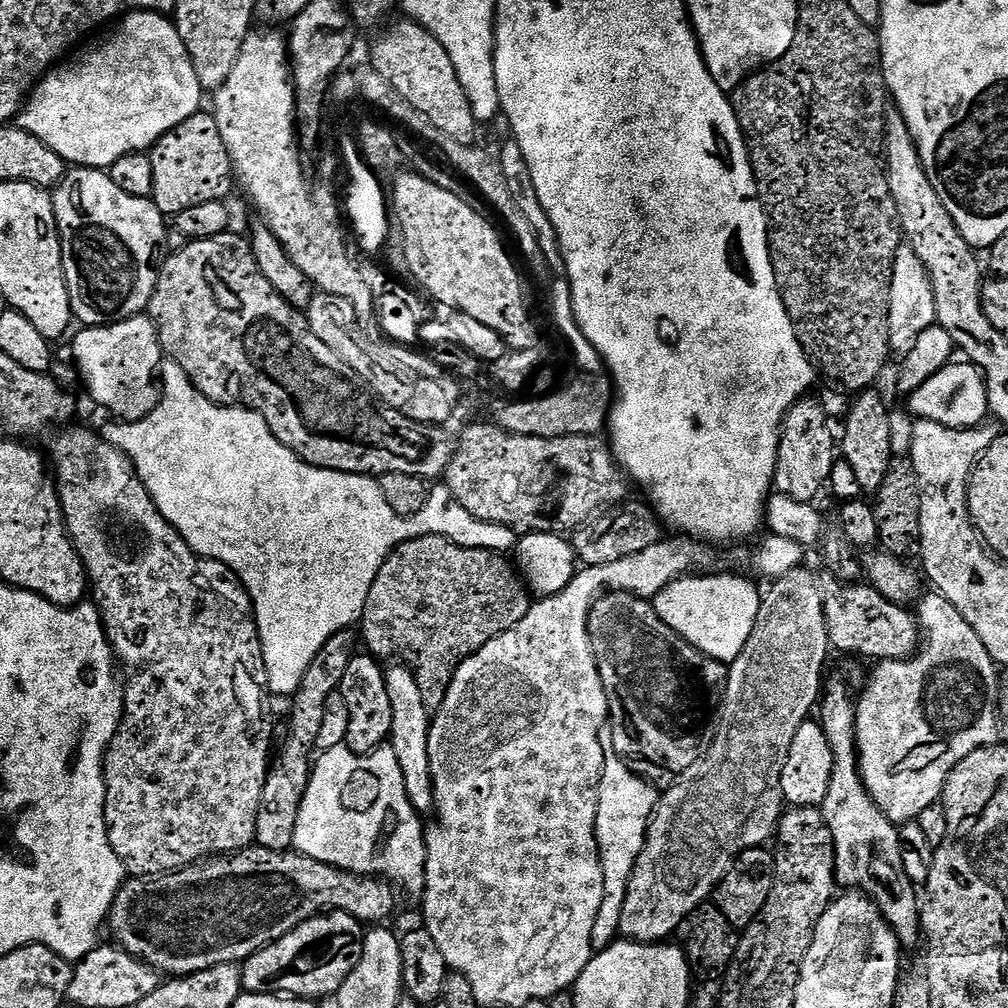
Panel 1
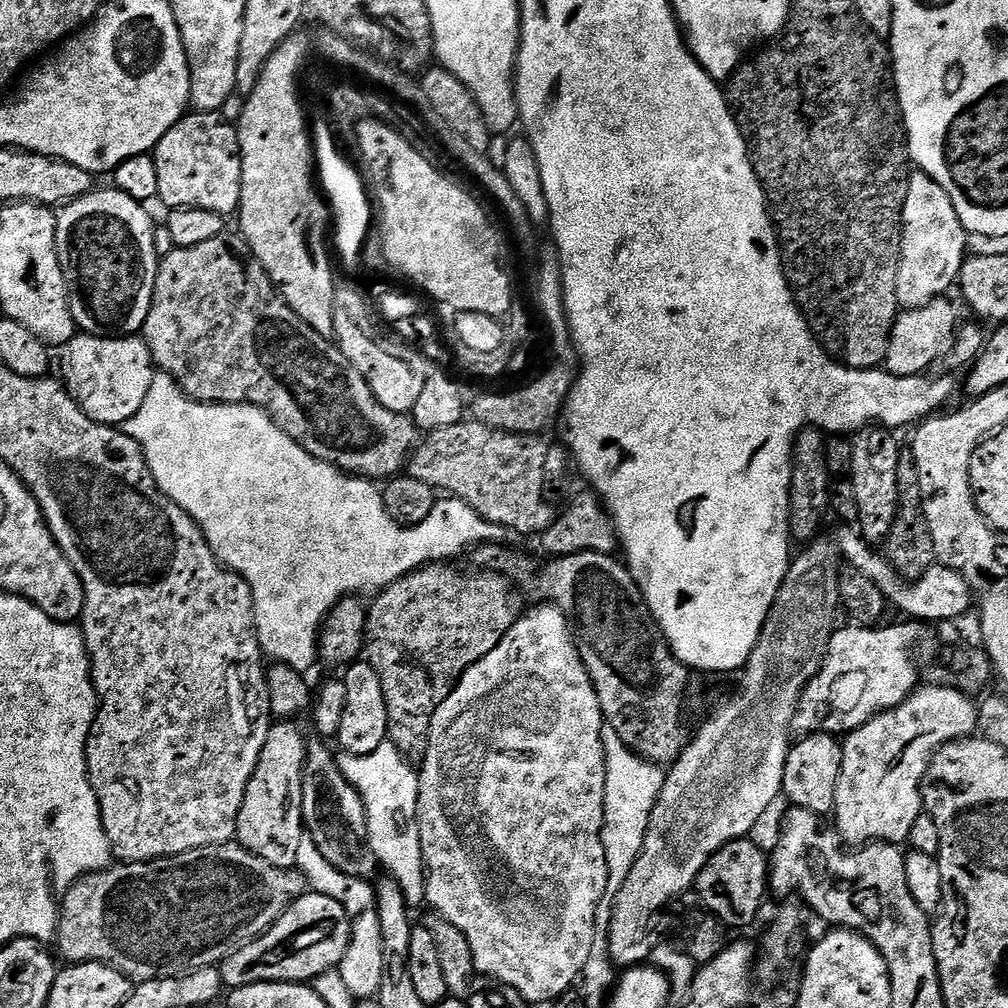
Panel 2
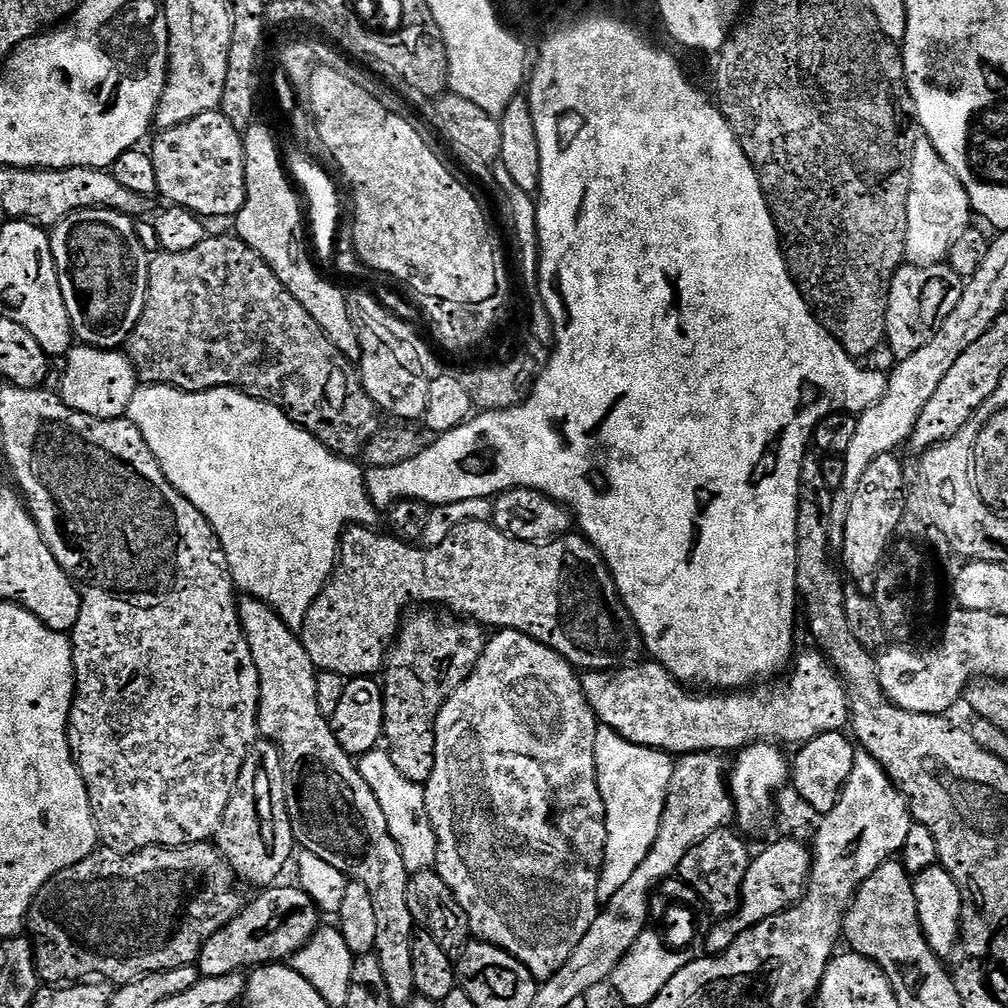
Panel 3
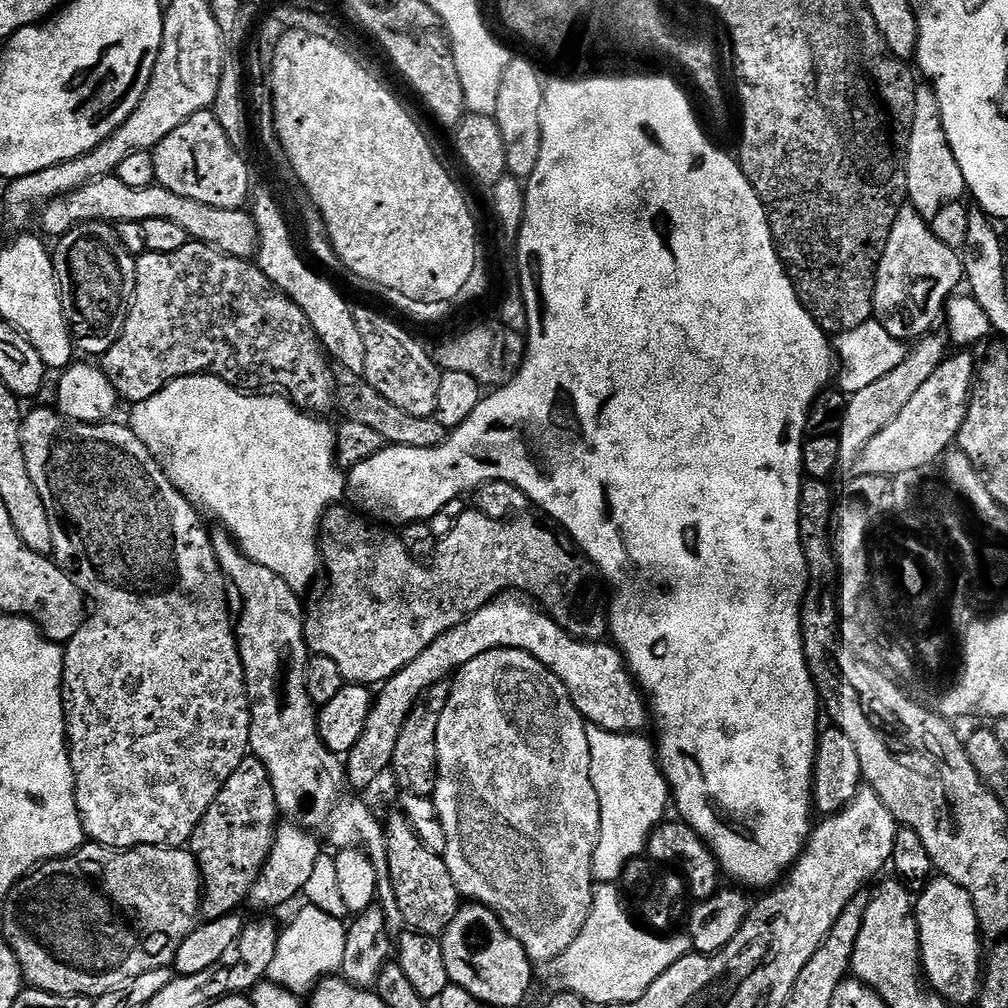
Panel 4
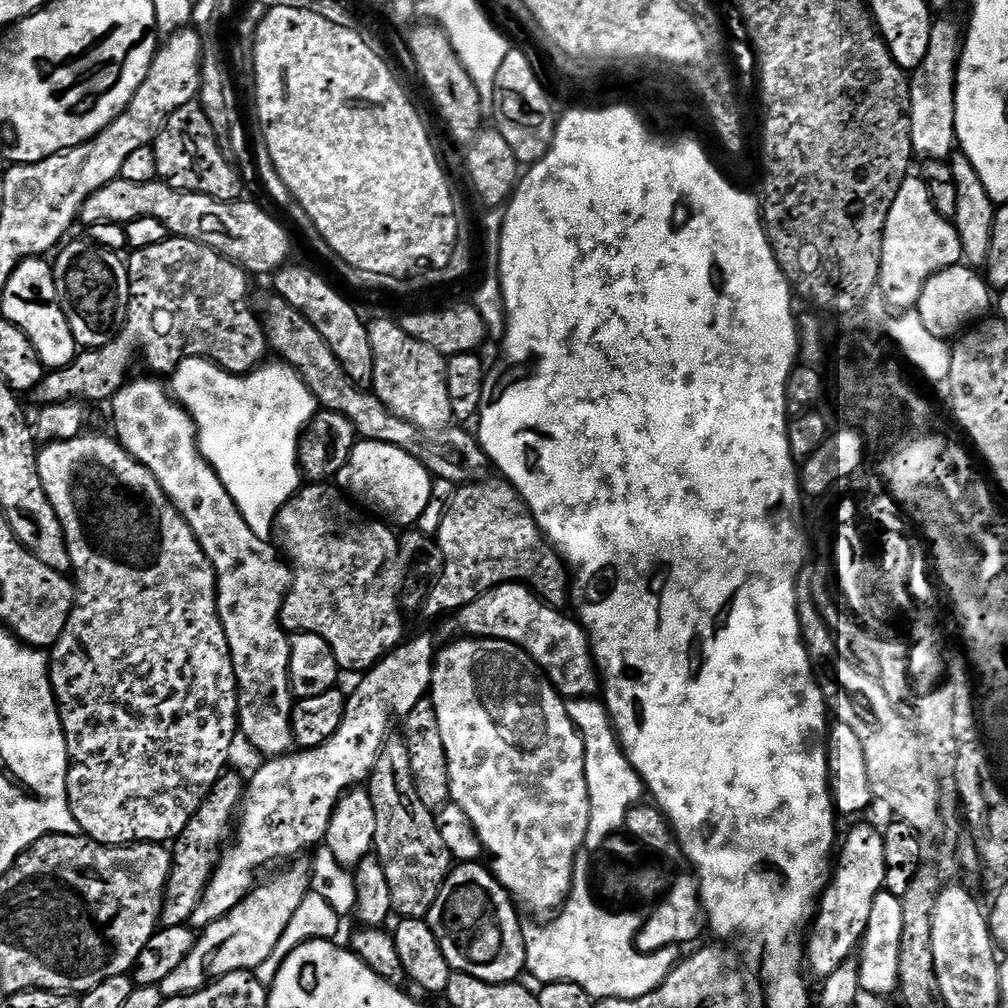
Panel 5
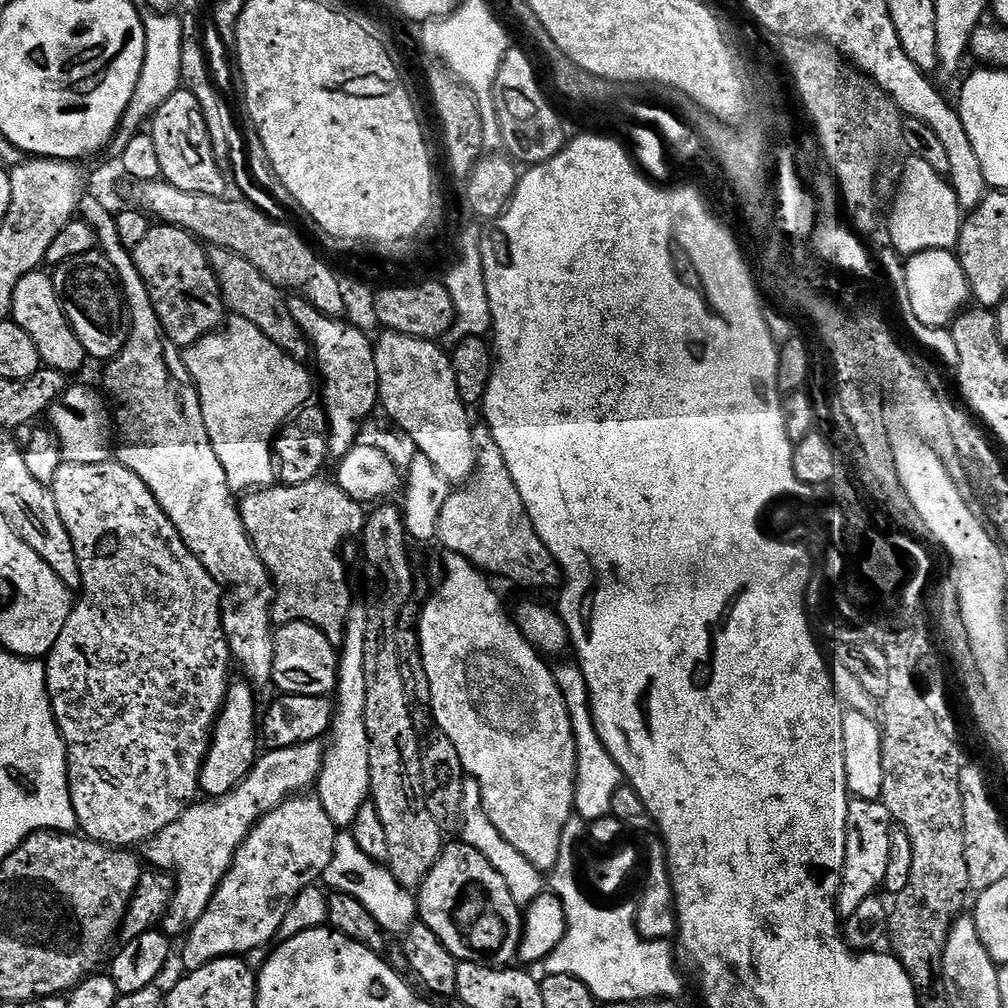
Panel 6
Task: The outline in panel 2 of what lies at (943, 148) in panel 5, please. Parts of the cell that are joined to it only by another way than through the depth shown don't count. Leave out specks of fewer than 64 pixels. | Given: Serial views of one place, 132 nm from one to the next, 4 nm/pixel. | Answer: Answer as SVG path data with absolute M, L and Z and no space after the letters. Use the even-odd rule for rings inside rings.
M919 170L913 171L908 177L906 202L904 203L904 235L900 237L900 265L896 279L896 303L901 309L917 308L929 304L931 300L943 297L948 287L957 283L960 268L969 251L969 233L965 232L958 214L954 210L954 202L950 202L950 194Z

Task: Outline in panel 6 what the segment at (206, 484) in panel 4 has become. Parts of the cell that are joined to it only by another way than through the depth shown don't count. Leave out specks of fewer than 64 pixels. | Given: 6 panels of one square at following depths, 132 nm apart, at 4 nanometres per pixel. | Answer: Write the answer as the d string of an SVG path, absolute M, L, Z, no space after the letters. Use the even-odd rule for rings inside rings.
M231 317L223 329L183 349L182 355L199 394L214 454L226 470L233 493L273 487L278 480L274 463L276 420L283 421L284 412L299 413L309 403L308 376L300 372L301 361L287 356L253 323L240 317ZM208 380L212 380L212 392L204 388Z

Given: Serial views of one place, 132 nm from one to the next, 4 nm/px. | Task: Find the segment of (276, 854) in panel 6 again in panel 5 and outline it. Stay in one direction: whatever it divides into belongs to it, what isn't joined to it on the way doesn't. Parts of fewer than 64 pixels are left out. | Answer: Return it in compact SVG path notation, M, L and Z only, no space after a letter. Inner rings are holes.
M296 858L287 865L288 868L285 872L280 872L277 876L272 876L267 880L267 878L261 879L257 883L256 887L253 888L250 895L246 898L242 898L242 902L238 906L234 906L234 910L230 910L230 914L226 914L226 918L218 918L218 922L214 922L210 926L206 926L196 937L196 945L190 950L190 954L186 954L186 958L182 962L182 966L178 966L178 970L174 970L174 974L166 974L166 978L162 978L162 982L158 985L160 992L163 996L189 996L194 994L198 990L202 990L207 986L207 984L212 984L219 976L225 976L226 974L234 974L235 972L252 972L253 969L262 965L262 962L266 958L270 957L273 953L275 946L278 944L278 940L282 938L282 934L285 933L286 928L290 925L290 920L293 918L294 914L298 911L298 906L302 905L302 900L306 898L308 892L312 891L312 865L307 859Z

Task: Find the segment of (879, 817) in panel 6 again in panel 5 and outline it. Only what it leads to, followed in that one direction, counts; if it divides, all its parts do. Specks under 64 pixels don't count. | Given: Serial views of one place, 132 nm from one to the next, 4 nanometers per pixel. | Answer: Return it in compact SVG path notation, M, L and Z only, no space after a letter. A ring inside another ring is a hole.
M860 824L845 840L843 837L834 875L818 901L816 915L806 936L806 968L817 976L817 981L825 981L834 970L838 970L838 966L842 966L842 962L853 959L866 934L866 926L870 926L874 898L884 891L885 882L884 833L872 824Z

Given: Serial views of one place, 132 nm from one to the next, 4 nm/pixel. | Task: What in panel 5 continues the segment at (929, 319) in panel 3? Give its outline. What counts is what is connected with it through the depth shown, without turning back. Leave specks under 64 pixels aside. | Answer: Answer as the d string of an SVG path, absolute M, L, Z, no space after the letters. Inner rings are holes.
M909 174L898 190L898 198L894 198L894 206L890 206L882 238L879 284L889 305L897 310L915 309L927 280L948 267L959 265L963 258L962 242L955 223L938 214L932 201L931 187L919 175Z

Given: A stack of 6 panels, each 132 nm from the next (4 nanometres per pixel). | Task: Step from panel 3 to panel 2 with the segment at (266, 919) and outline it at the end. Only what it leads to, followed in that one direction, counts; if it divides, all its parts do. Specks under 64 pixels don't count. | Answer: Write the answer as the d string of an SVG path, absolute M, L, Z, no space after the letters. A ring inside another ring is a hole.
M305 891L261 936L240 945L219 965L225 989L266 982L303 984L339 969L346 946L350 946L353 917L334 898L321 892Z

